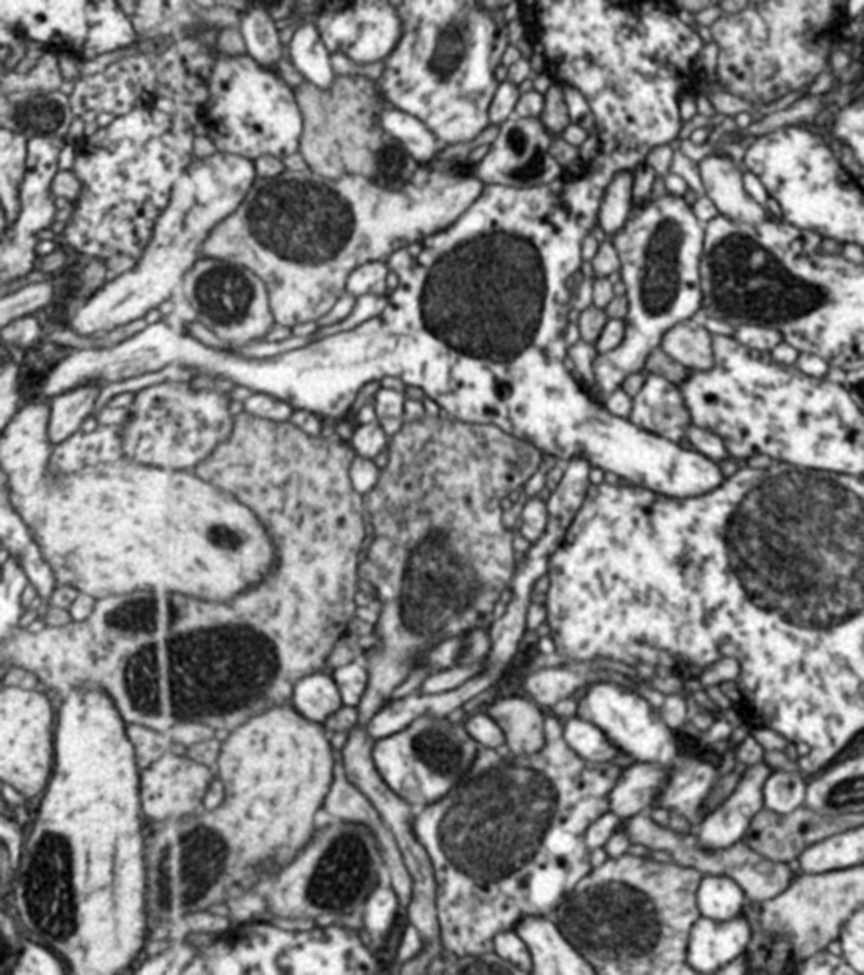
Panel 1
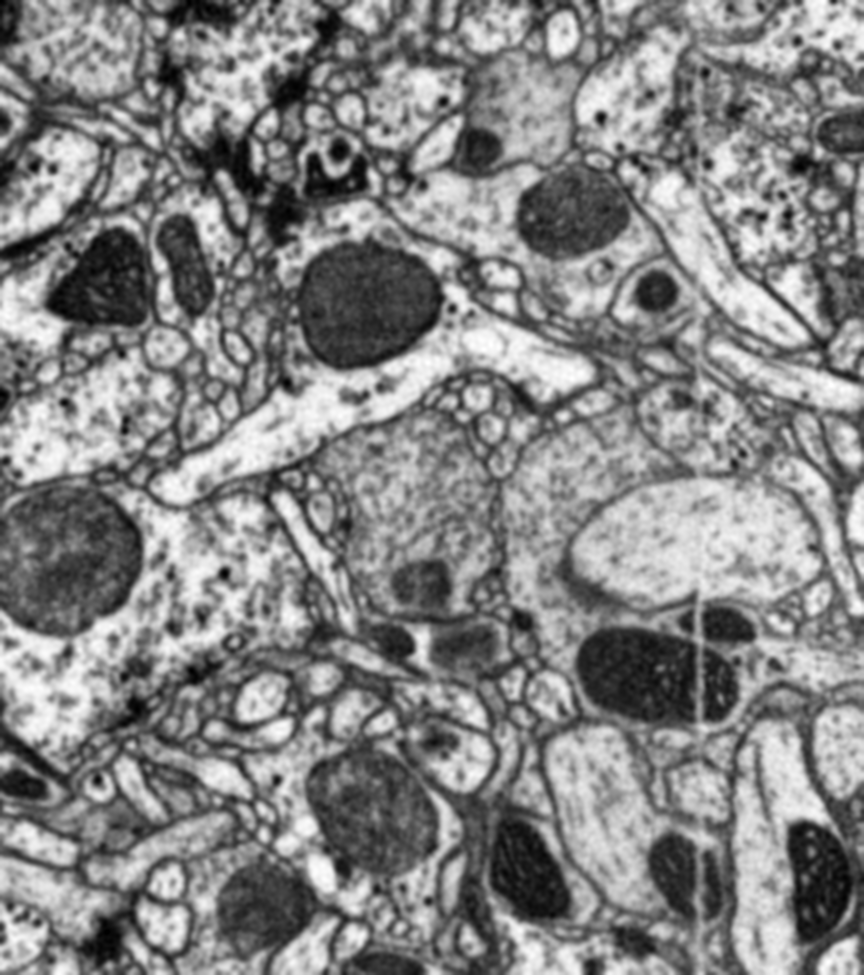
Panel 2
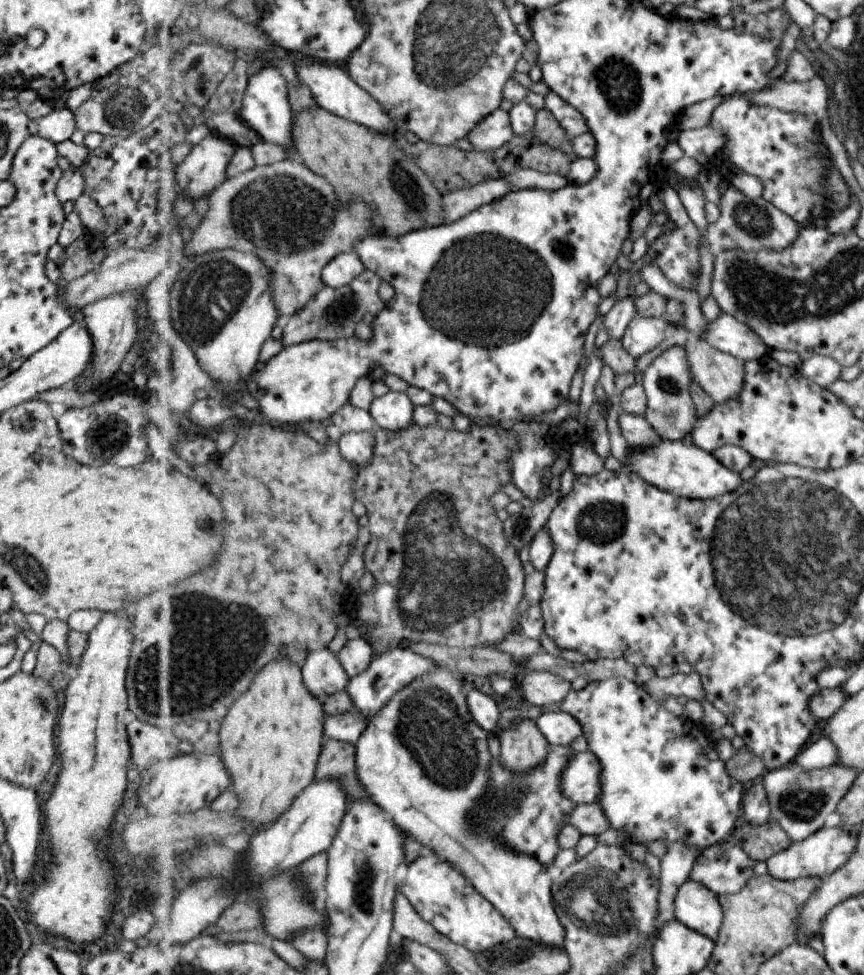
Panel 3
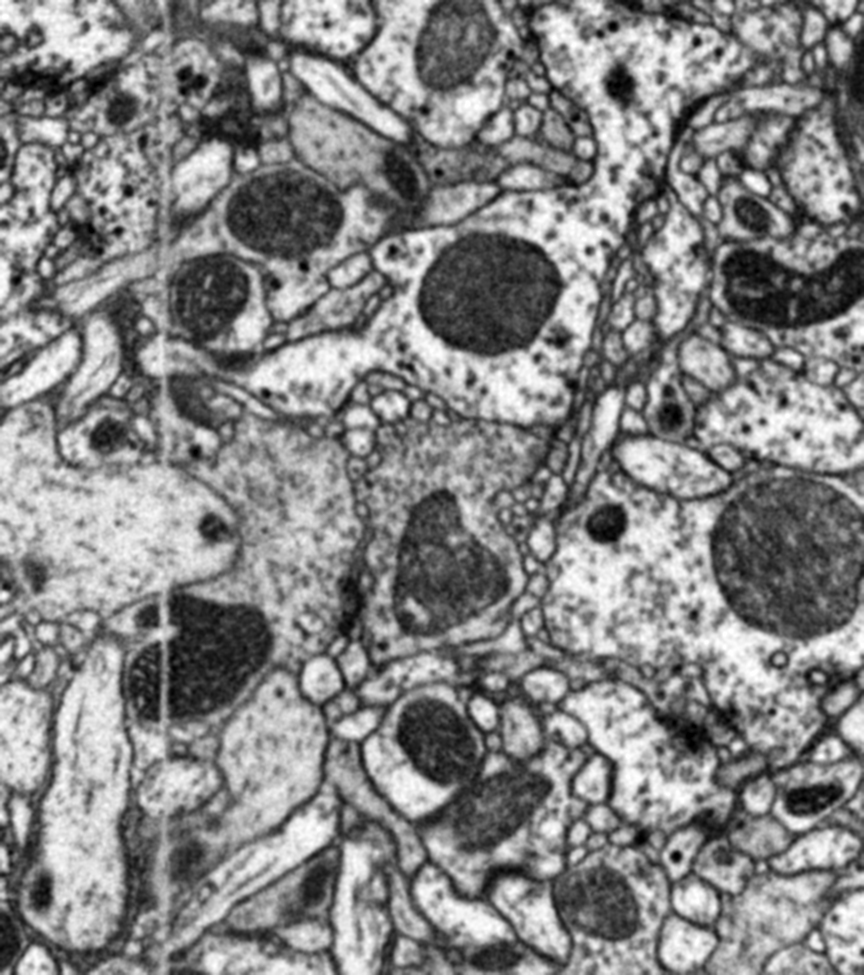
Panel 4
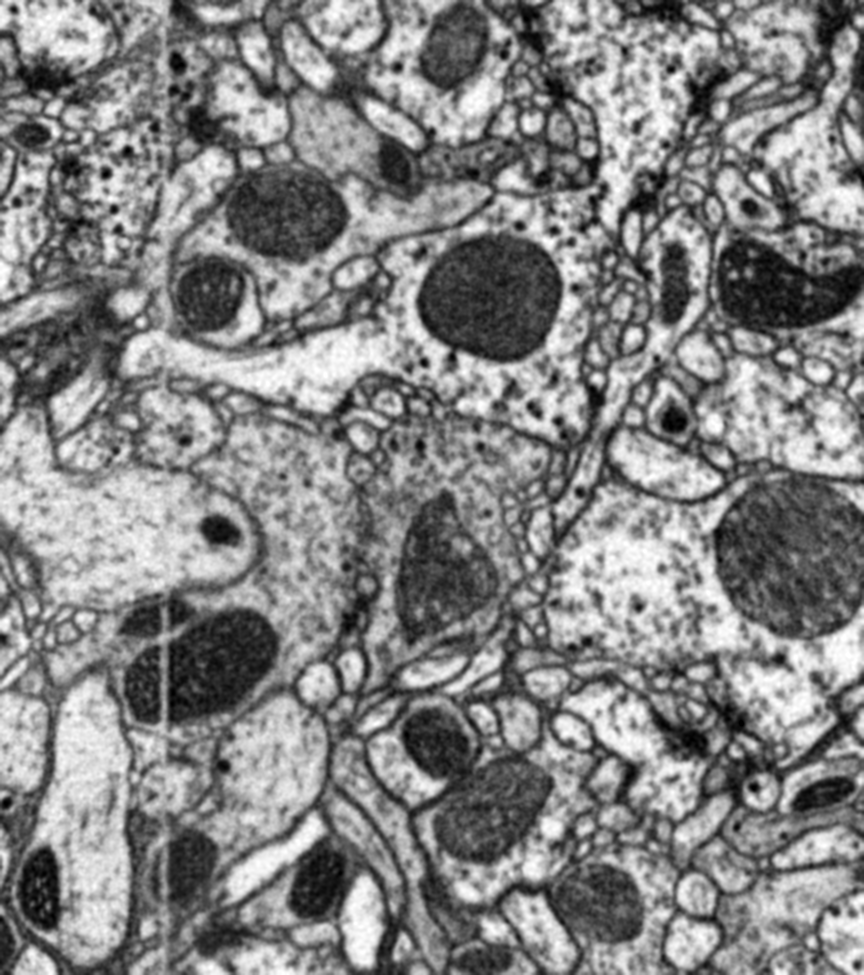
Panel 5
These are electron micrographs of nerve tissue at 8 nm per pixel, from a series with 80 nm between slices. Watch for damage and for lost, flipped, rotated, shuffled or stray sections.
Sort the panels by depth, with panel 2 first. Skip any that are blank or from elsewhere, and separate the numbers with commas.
2, 1, 5, 4, 3

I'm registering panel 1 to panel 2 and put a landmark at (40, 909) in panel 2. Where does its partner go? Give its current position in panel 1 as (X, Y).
(848, 915)

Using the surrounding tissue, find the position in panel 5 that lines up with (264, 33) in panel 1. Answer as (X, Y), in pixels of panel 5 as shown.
(253, 27)

